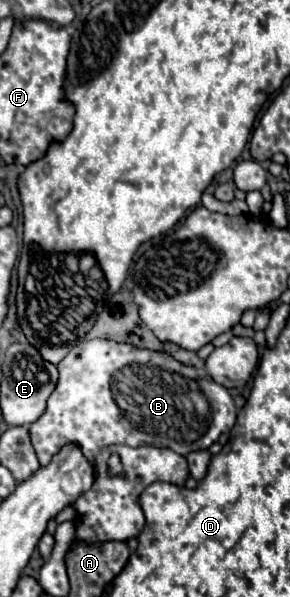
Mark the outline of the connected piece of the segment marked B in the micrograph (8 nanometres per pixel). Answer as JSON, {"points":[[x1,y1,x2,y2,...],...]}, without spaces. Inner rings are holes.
{"points":[[108,339,82,341,64,357,64,361,60,361,58,373,58,385,48,397,46,411,28,427,32,447,42,467,46,467,52,457,68,443,78,445,90,463,94,463,94,457,104,447,118,443,130,447,168,447,180,455,188,455,190,451,208,449,214,441,218,441,220,433,230,431,236,421,234,399,222,385,218,385,208,373,184,365,164,351,138,349,128,343]]}

